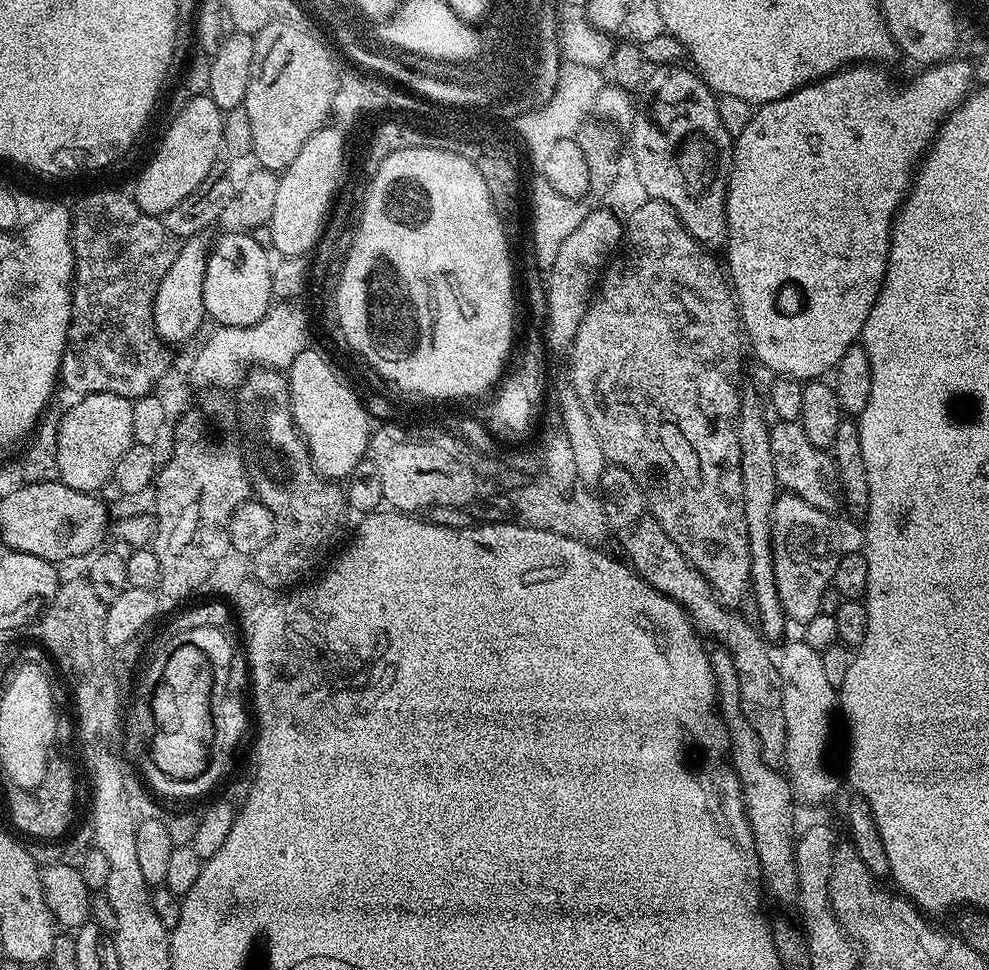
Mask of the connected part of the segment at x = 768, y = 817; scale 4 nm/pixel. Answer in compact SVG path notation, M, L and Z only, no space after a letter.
M719 646L713 649L708 652L708 661L711 662L712 670L716 674L718 708L726 725L727 735L732 735L730 760L734 765L736 779L740 781L744 815L752 827L752 847L760 859L760 875L767 891L768 888L772 891L774 899L791 905L797 899L799 890L798 868L795 866L796 846L794 833L792 834L792 827L796 824L796 816L792 813L792 787L777 769L768 765L762 746L758 742L758 734L754 734L750 722L746 722L744 713L740 710L740 683L732 665L730 650Z

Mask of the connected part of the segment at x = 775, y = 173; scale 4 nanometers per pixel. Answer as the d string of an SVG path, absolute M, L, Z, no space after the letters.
M949 58L943 64L933 64L921 74L917 80L912 80L909 84L895 84L886 73L883 67L873 66L868 62L861 62L851 65L841 71L834 72L830 76L824 77L822 80L816 81L815 84L808 84L805 88L799 88L797 92L792 92L788 96L783 96L780 100L775 100L769 104L759 105L753 111L750 122L746 122L746 130L742 130L742 134L738 134L734 138L732 146L732 169L730 170L730 178L728 179L728 193L726 194L726 218L728 219L728 239L726 241L726 249L728 248L728 264L726 260L726 275L730 281L730 287L736 298L736 306L740 310L740 323L742 325L743 335L752 343L752 352L769 368L770 371L776 372L777 377L787 378L789 380L798 380L807 382L809 380L819 380L827 377L829 373L835 369L836 363L842 358L842 354L846 354L846 350L850 345L857 343L860 338L862 326L866 326L866 318L870 318L870 310L874 306L874 302L880 293L880 287L884 281L886 274L886 266L888 265L888 251L890 250L890 238L892 237L892 221L895 220L900 205L904 203L908 189L911 188L914 179L914 173L921 163L925 152L932 146L932 141L936 139L940 125L944 123L948 113L954 112L956 100L964 97L964 88L968 88L968 80L964 80L964 76L968 76L970 64L967 59L956 60L957 58Z

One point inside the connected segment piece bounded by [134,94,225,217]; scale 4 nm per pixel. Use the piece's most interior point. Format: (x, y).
(187, 153)

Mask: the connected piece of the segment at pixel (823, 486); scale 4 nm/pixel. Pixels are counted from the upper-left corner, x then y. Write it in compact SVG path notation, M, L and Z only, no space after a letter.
M781 420L771 425L772 433L770 434L770 442L772 449L776 455L776 478L779 487L785 493L802 498L806 502L810 502L810 506L821 508L826 513L835 513L835 508L841 507L841 485L837 476L837 468L833 460L831 451L816 448L810 438L806 438L806 434L802 430L802 426L798 422L790 420Z

